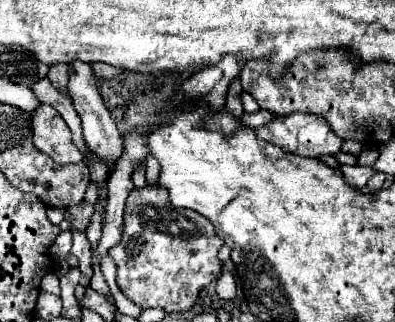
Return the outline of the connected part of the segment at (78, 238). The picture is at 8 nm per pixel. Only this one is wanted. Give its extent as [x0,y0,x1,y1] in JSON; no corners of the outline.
[72,231,92,289]

